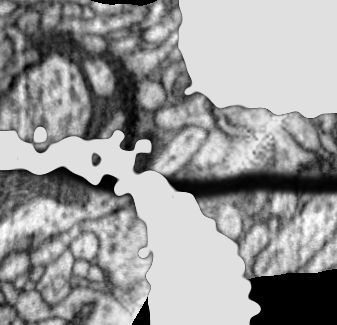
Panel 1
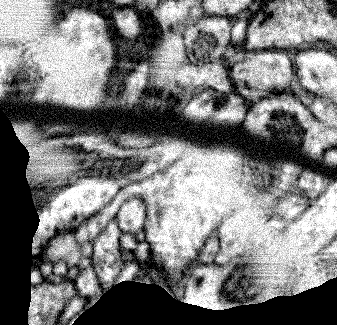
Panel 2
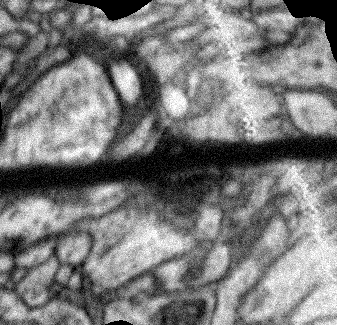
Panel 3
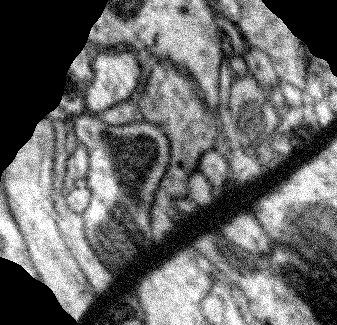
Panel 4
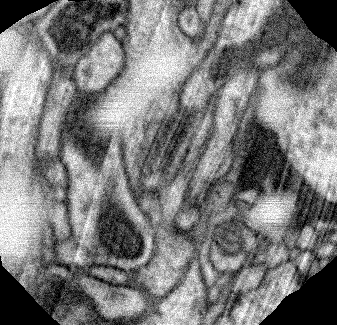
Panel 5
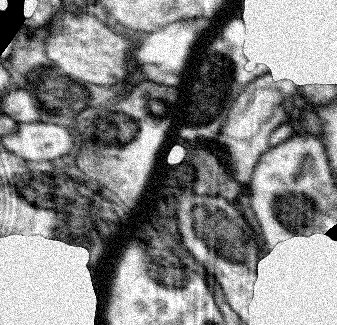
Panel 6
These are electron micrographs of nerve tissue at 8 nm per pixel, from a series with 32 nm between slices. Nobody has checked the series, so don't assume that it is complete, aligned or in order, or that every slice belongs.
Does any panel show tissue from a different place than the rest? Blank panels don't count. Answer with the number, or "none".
6

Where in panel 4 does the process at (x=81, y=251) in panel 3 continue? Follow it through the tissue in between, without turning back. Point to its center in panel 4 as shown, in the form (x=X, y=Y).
(x=212, y=309)

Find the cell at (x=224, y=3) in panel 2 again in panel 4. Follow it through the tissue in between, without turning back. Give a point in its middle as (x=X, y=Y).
(x=262, y=69)

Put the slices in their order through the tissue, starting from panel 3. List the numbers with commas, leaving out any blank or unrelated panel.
3, 1, 2, 5, 4

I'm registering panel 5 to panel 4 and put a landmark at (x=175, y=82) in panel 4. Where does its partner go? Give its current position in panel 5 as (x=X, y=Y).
(x=167, y=283)

